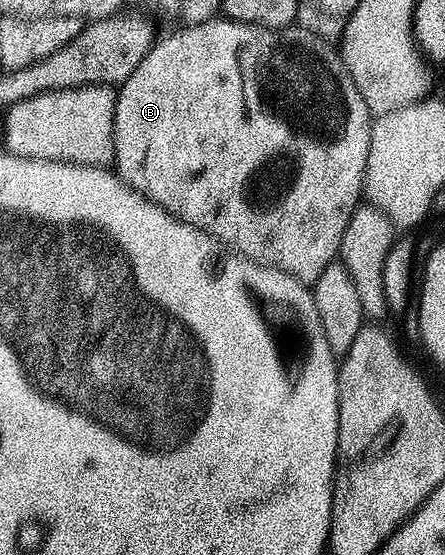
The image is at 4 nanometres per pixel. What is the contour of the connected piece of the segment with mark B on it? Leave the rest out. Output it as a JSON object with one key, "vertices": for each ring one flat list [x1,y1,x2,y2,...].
{"vertices":[[229,19,178,27,175,33,170,33,167,37,159,36,140,65,117,90,112,162,117,176,141,197,167,209,173,217,195,225,215,242,223,241,237,256,284,271,303,283,313,283,320,279,324,267,335,264,344,239,344,227,348,227,348,219,352,219,355,209,363,200,372,124,371,113,365,106,352,75,349,74,339,50,332,46,334,45,329,40,318,37,303,27,265,29,259,25,245,25]]}

